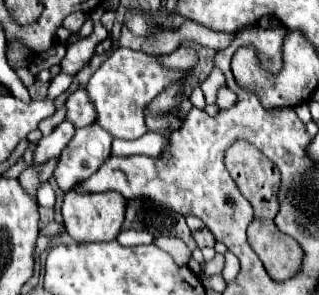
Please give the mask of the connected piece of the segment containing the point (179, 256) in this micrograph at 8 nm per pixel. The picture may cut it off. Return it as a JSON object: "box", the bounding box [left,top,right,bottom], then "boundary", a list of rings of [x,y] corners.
{"box":[155,238,191,264],"boundary":[[[155,238],[155,244],[165,250],[177,264],[187,264],[191,252],[179,238]]]}

